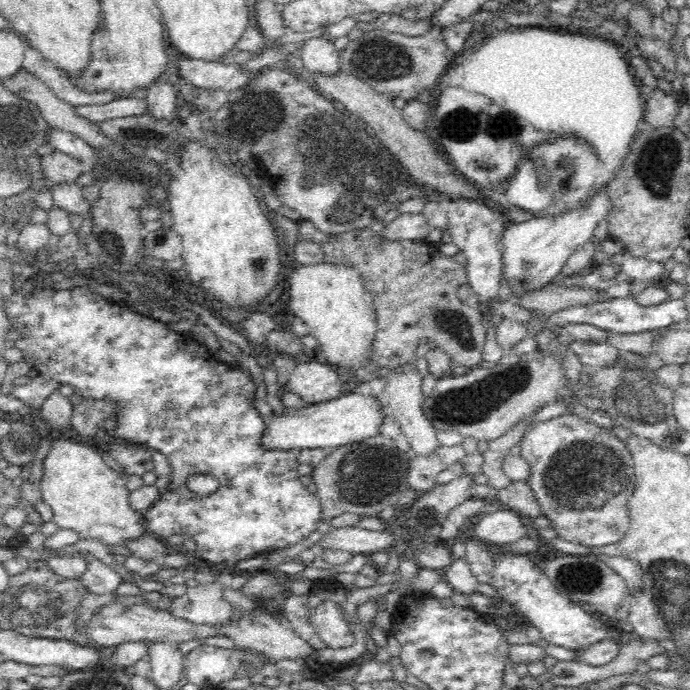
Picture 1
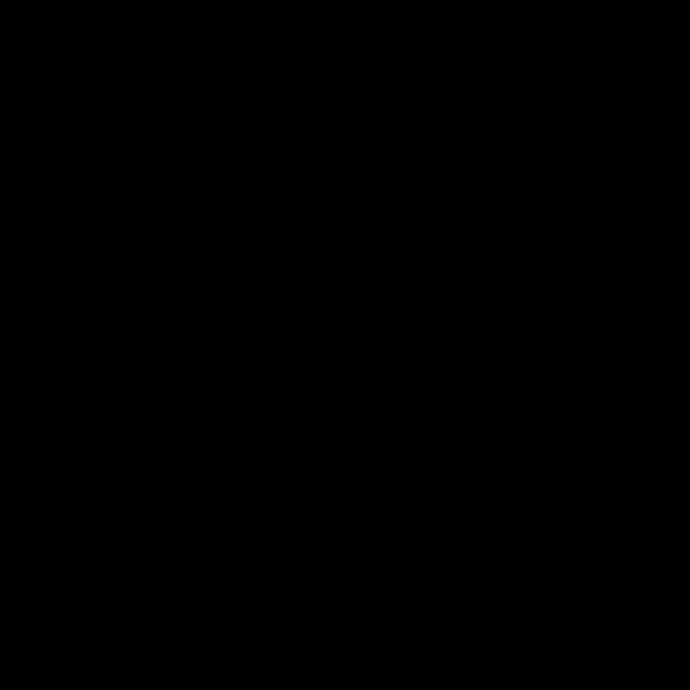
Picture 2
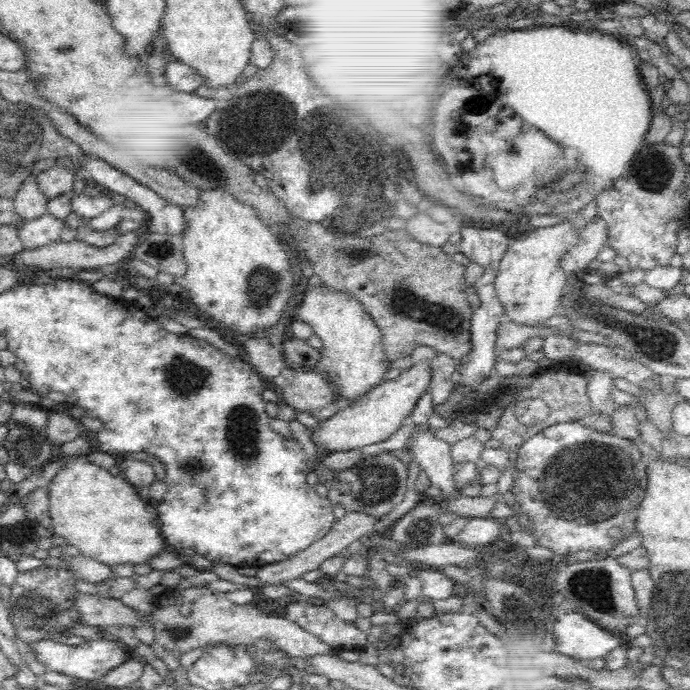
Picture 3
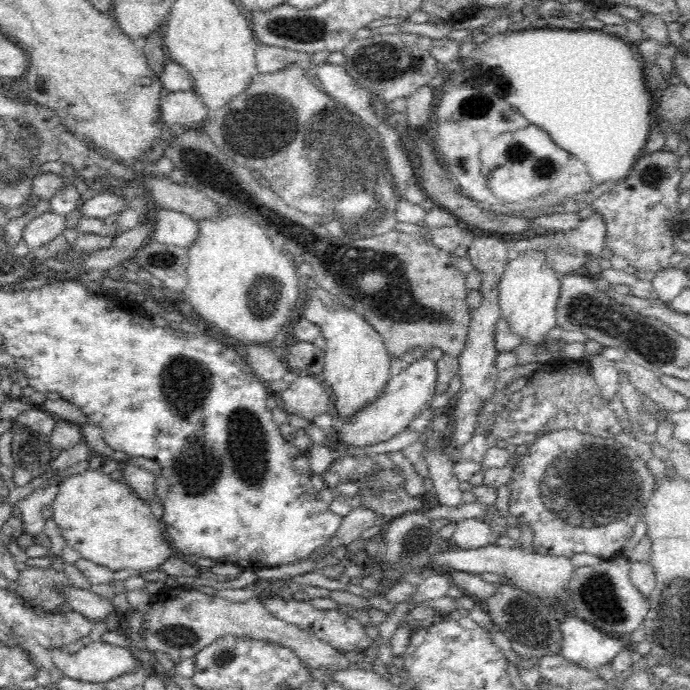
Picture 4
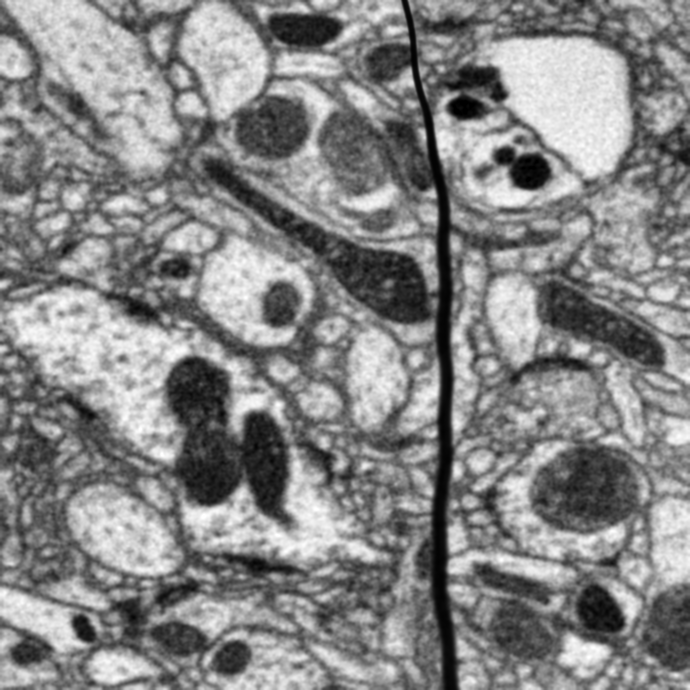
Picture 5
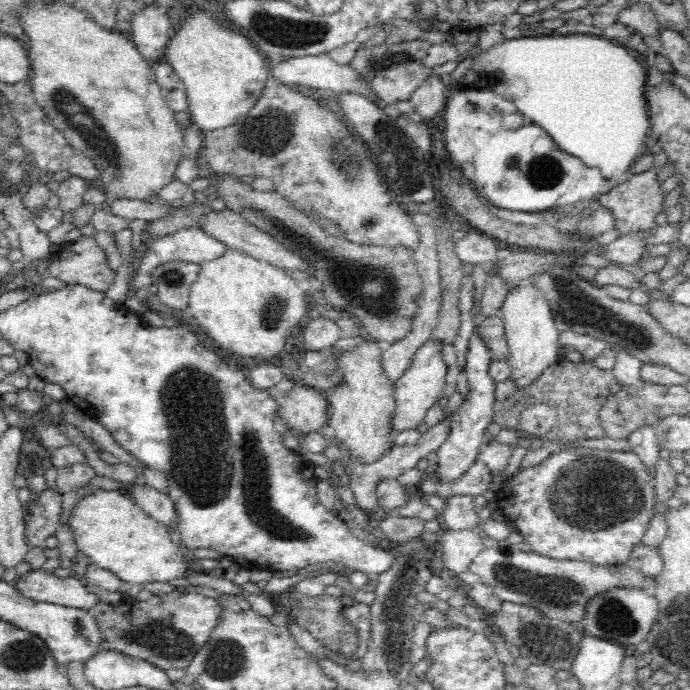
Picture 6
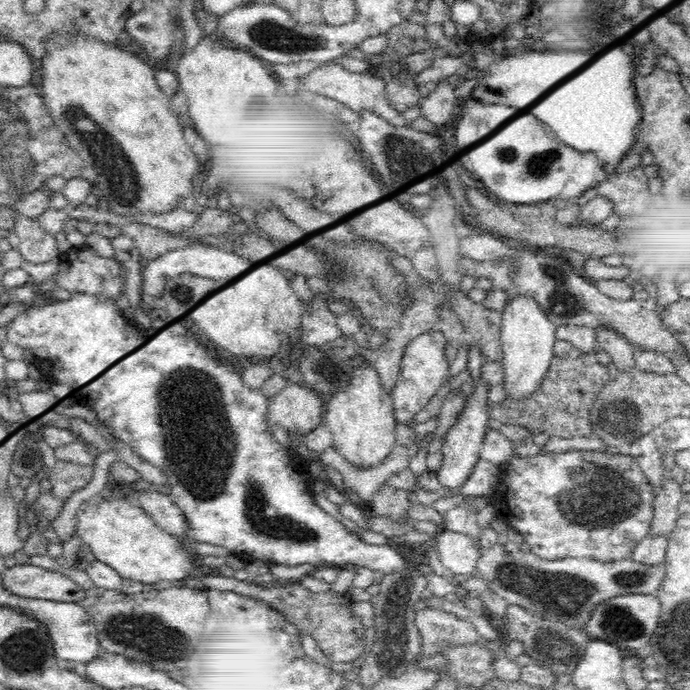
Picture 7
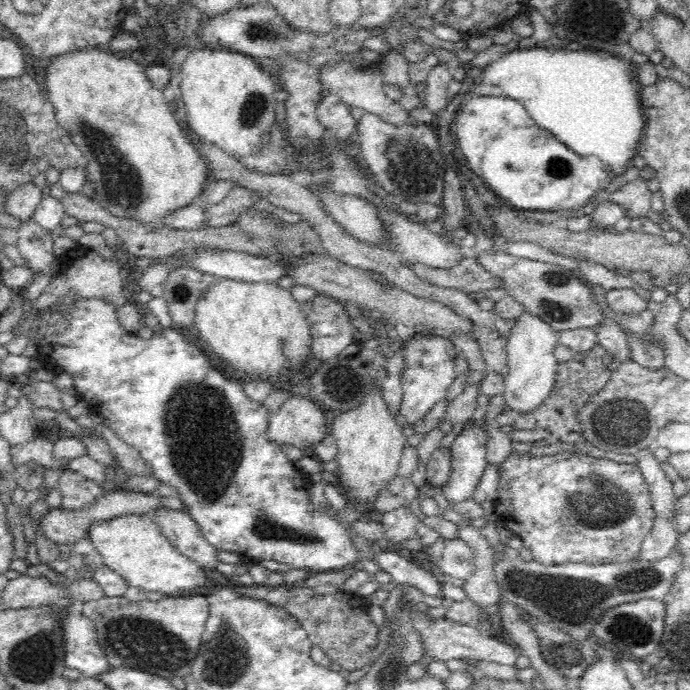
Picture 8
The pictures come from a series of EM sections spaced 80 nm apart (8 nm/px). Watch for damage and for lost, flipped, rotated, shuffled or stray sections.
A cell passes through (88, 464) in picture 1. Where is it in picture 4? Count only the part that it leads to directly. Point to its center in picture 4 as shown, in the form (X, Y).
(107, 521)

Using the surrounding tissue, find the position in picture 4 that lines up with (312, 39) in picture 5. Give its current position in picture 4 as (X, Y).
(302, 40)

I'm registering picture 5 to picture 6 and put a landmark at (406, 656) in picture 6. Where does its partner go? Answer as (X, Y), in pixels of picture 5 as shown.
(425, 654)

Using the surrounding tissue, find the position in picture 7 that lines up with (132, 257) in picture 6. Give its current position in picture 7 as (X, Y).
(136, 263)

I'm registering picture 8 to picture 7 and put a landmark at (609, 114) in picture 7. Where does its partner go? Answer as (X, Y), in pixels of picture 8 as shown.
(616, 124)

